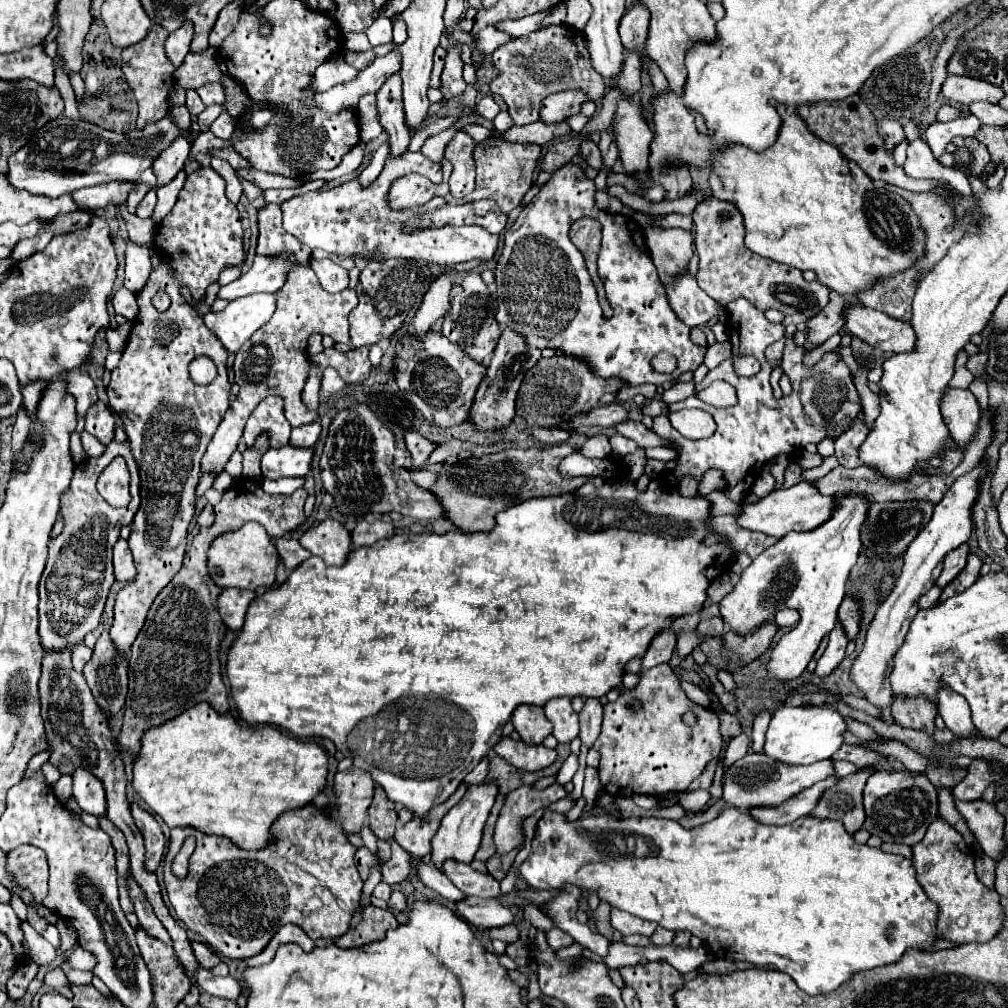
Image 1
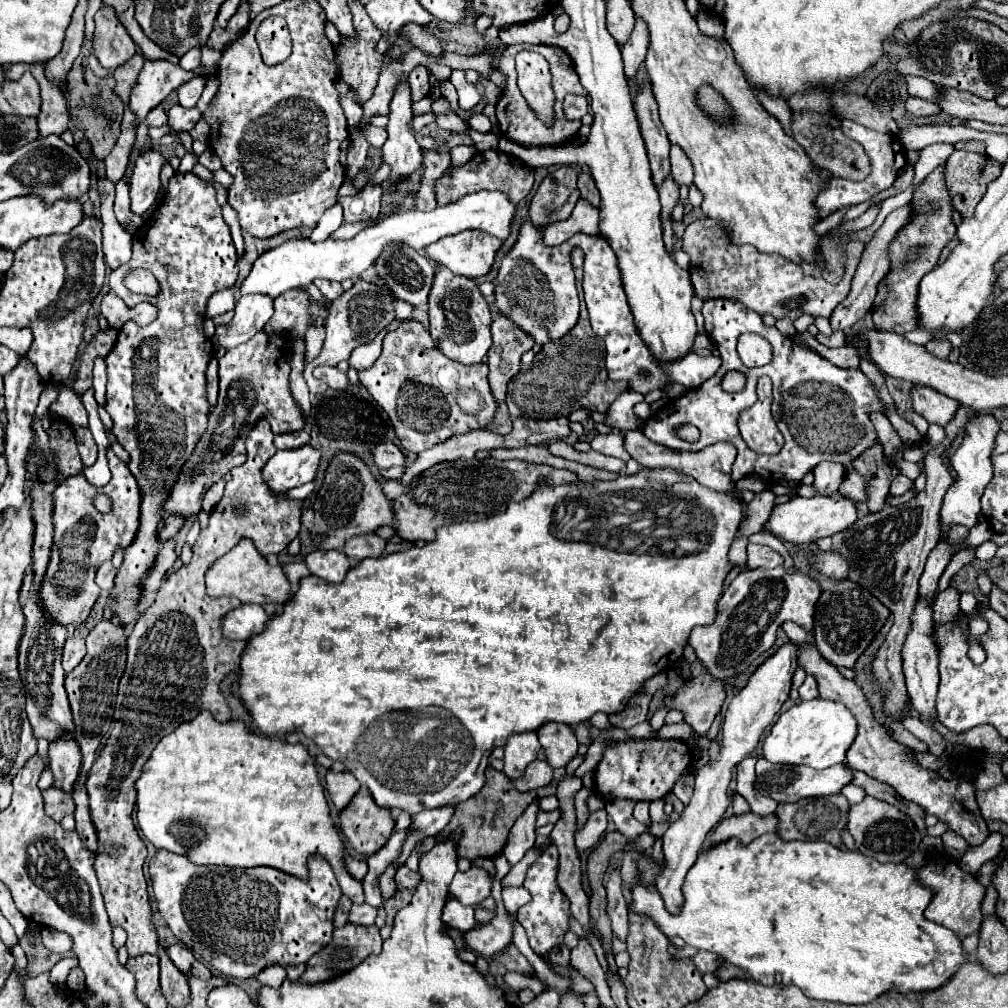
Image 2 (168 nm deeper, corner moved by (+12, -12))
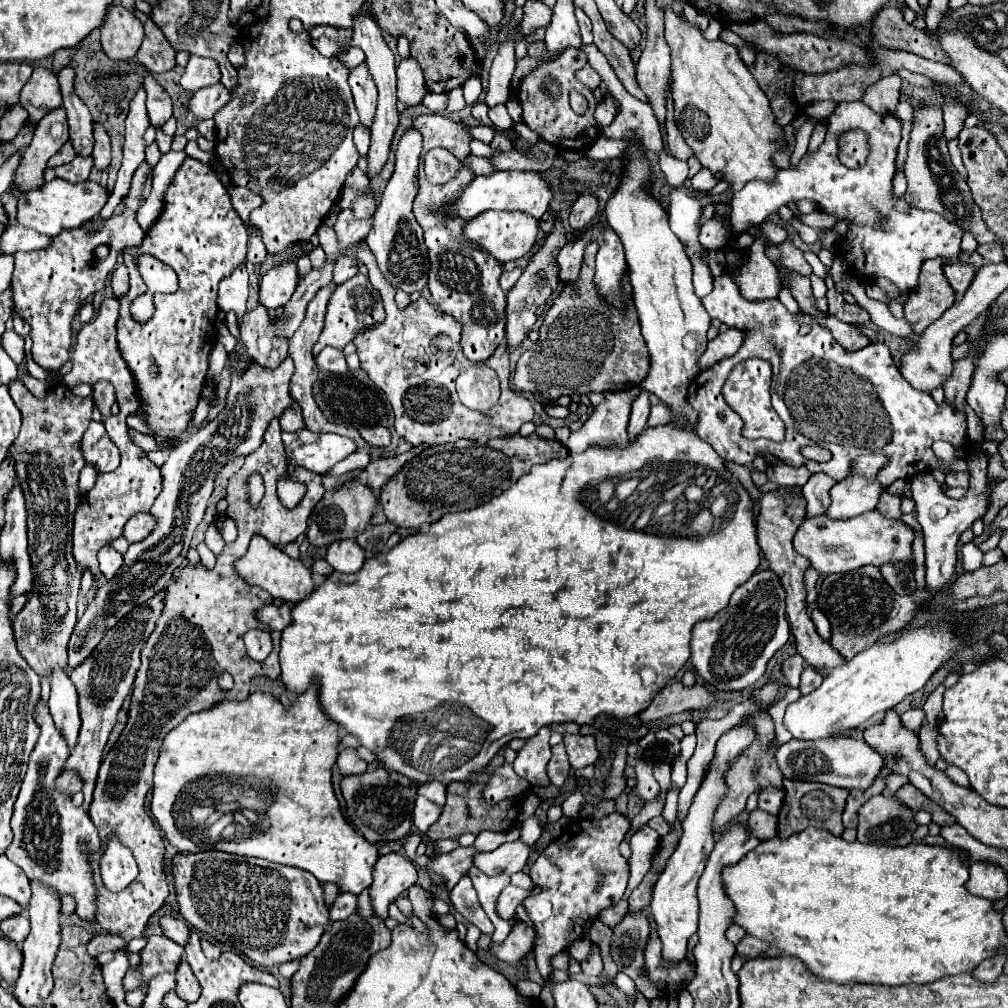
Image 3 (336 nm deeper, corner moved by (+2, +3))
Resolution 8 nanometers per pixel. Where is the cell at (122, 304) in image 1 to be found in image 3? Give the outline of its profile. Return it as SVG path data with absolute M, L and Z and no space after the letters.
M120 264L112 274L112 290L114 290L116 298L120 298L128 292L128 270L124 264Z

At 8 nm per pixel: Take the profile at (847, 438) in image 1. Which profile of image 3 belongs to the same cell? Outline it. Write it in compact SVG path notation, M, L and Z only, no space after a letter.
M826 474L810 476L806 486L802 486L802 494L808 500L806 518L814 518L814 516L826 514L826 508L830 506L830 488L834 484L836 482L830 476L826 476Z

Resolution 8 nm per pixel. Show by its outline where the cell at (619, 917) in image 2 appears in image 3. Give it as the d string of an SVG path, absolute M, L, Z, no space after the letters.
M650 826L640 828L632 838L630 838L630 848L632 848L632 856L628 860L630 864L630 882L626 888L626 896L630 896L630 892L644 880L644 876L650 870L650 862L658 850L660 844L660 836L656 830L652 830Z

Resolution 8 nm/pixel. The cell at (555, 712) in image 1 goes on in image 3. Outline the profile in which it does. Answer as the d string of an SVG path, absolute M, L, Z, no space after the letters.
M566 734L564 736L564 744L566 744L566 752L570 758L570 766L574 770L592 766L598 758L598 750L596 750L596 742L592 736L580 736L580 734Z

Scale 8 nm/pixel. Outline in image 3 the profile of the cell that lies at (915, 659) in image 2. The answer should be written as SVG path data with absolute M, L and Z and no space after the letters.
M970 448L972 454L972 484L968 486L970 492L960 500L950 500L940 490L940 484L934 480L932 474L918 474L910 482L912 500L916 502L916 520L922 526L924 532L924 546L926 546L926 590L938 592L946 586L950 576L954 574L956 566L956 544L960 534L966 528L972 528L972 524L978 518L984 518L988 506L990 506L990 488L986 478L986 466L988 458L980 448Z

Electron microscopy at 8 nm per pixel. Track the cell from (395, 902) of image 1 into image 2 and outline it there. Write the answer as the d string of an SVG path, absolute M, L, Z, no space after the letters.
M352 905L350 909L350 923L358 925L374 925L374 919L378 917L378 909L372 905Z

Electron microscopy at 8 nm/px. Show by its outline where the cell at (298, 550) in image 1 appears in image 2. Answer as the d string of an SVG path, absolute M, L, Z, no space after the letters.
M288 563L288 565L286 565L286 577L288 577L290 585L292 585L292 593L298 591L300 579L306 577L306 575L310 575L310 571L306 569L304 563Z

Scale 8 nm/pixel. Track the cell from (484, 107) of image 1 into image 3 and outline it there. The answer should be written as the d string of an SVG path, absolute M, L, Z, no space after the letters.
M498 104L498 106L490 108L490 120L492 120L492 124L494 124L496 128L502 128L502 130L512 128L512 124L514 124L504 104Z

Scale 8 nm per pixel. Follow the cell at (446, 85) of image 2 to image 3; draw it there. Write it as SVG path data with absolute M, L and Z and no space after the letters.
M456 88L456 90L450 90L448 92L448 104L446 104L446 112L458 112L466 106L464 102L464 96L462 96L462 88Z

